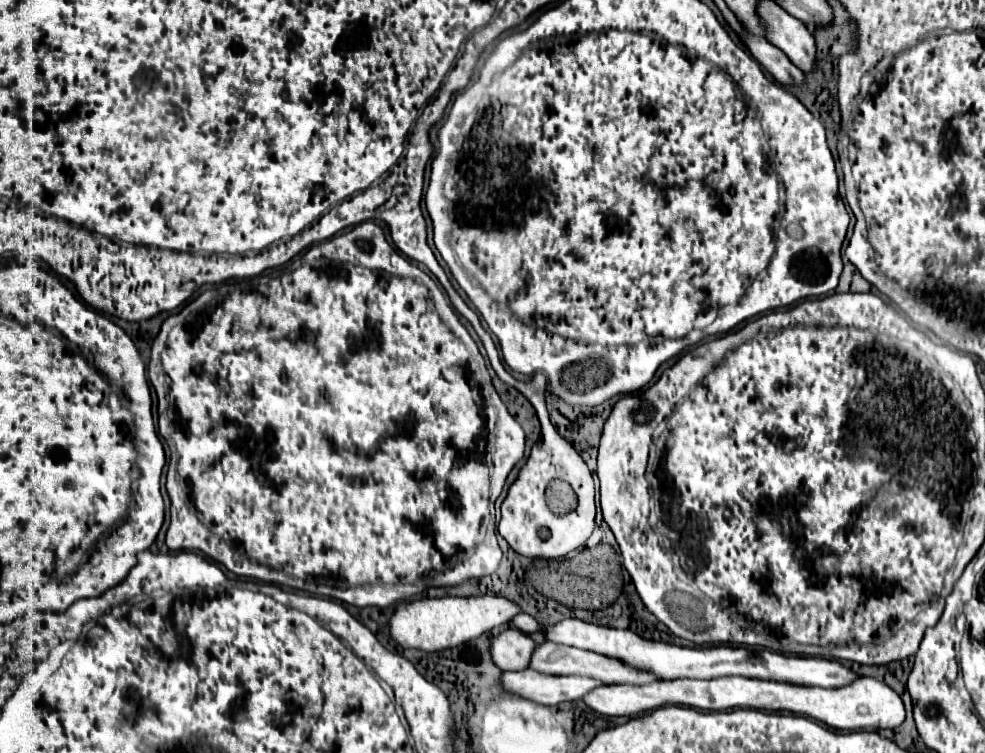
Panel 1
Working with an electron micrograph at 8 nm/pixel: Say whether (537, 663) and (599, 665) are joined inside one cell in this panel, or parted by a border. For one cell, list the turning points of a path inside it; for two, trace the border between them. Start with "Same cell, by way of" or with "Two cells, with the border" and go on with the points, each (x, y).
Same cell, by way of (569, 667)

